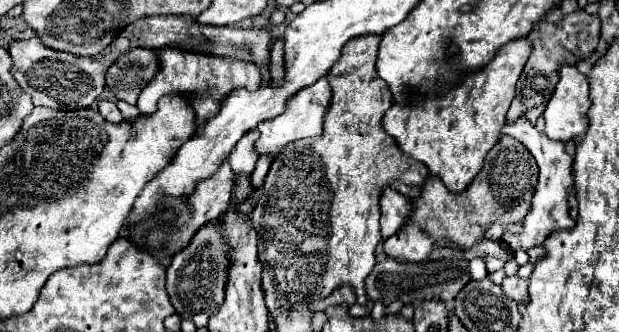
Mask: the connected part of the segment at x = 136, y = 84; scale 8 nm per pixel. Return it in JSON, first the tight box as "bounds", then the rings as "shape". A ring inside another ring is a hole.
{"bounds":[107,48,157,104],"shape":[[[135,48],[119,56],[115,64],[107,70],[107,86],[117,96],[117,100],[137,104],[137,96],[155,78],[157,72],[157,52],[149,48]]]}

